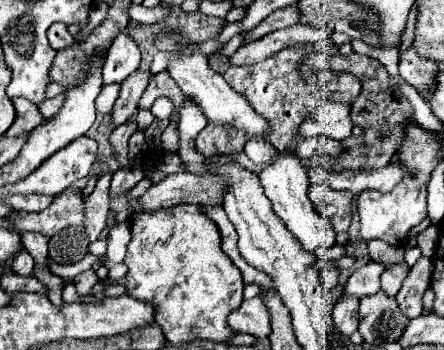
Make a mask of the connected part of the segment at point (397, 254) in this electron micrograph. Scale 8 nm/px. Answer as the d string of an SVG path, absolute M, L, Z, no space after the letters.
M373 239L367 242L367 248L372 260L382 264L405 263L404 248L395 248L400 246L389 245L388 243Z

